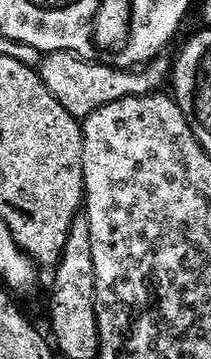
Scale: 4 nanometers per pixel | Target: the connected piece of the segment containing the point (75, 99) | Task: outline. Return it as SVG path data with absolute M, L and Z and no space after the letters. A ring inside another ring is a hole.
M50 53L39 65L41 78L50 91L67 107L75 118L90 117L95 111L107 107L127 97L143 97L156 94L163 83L168 82L171 63L168 59L157 59L149 67L139 71L123 71L113 65L96 65L93 61L84 61L84 56L76 53Z

